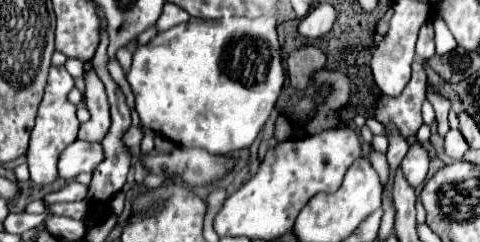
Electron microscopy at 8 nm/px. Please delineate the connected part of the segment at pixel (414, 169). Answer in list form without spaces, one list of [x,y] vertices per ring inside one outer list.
[[[412,144],[408,154],[404,156],[404,160],[400,164],[402,170],[404,170],[404,176],[406,176],[406,180],[410,182],[412,188],[422,186],[422,182],[426,180],[428,162],[430,162],[428,148],[424,148],[422,144]]]

